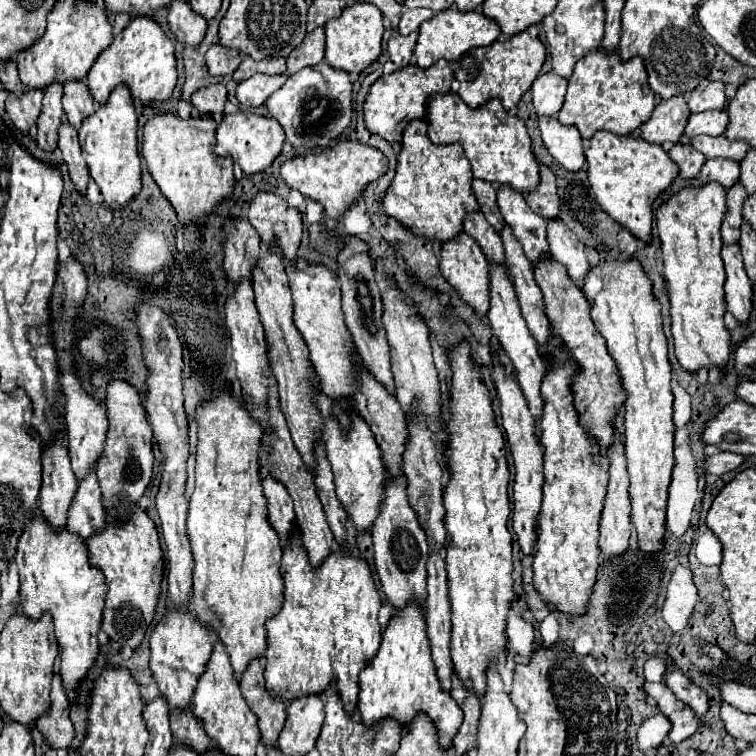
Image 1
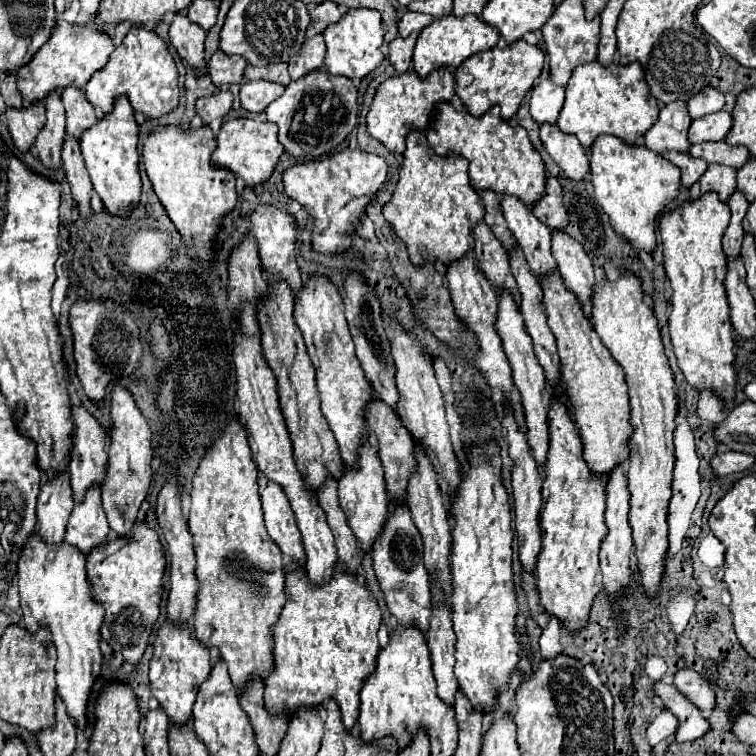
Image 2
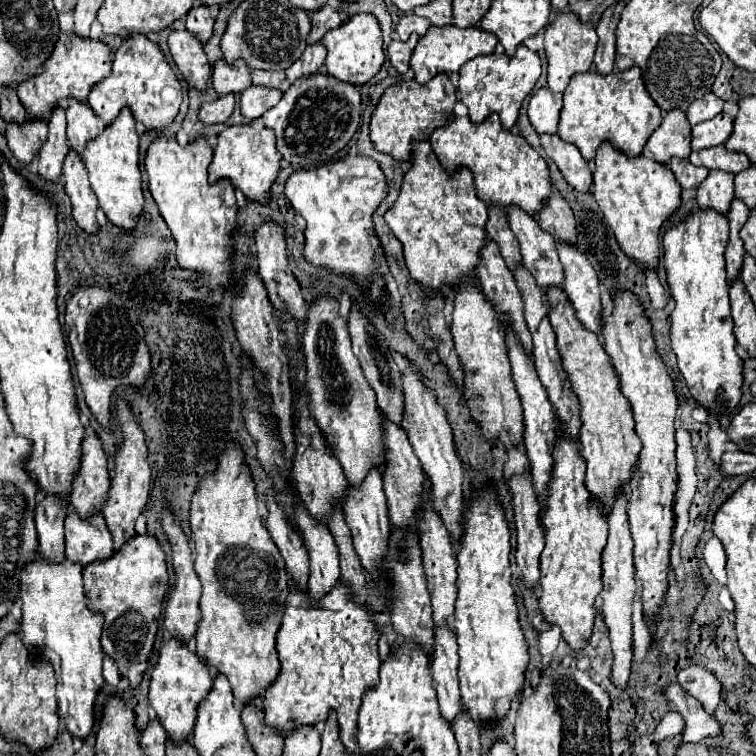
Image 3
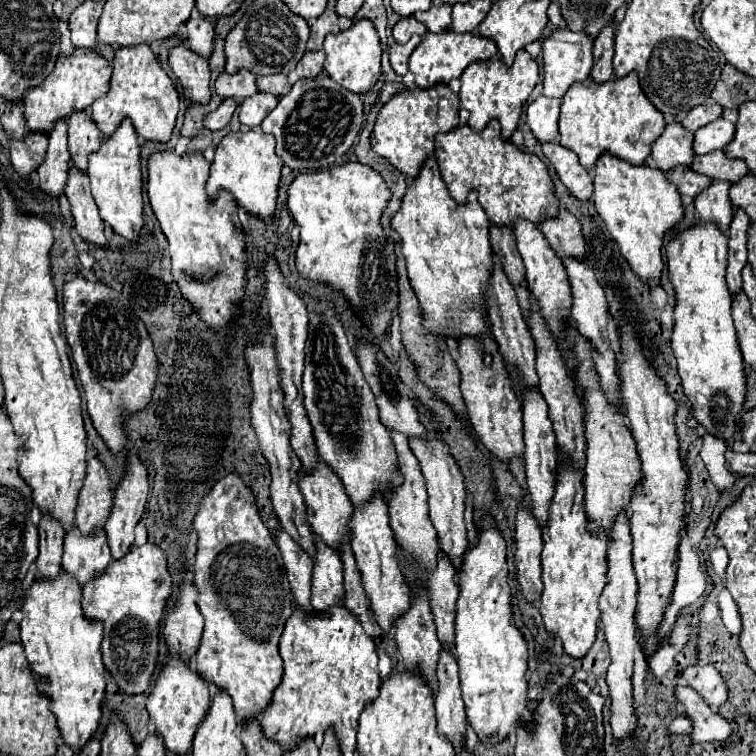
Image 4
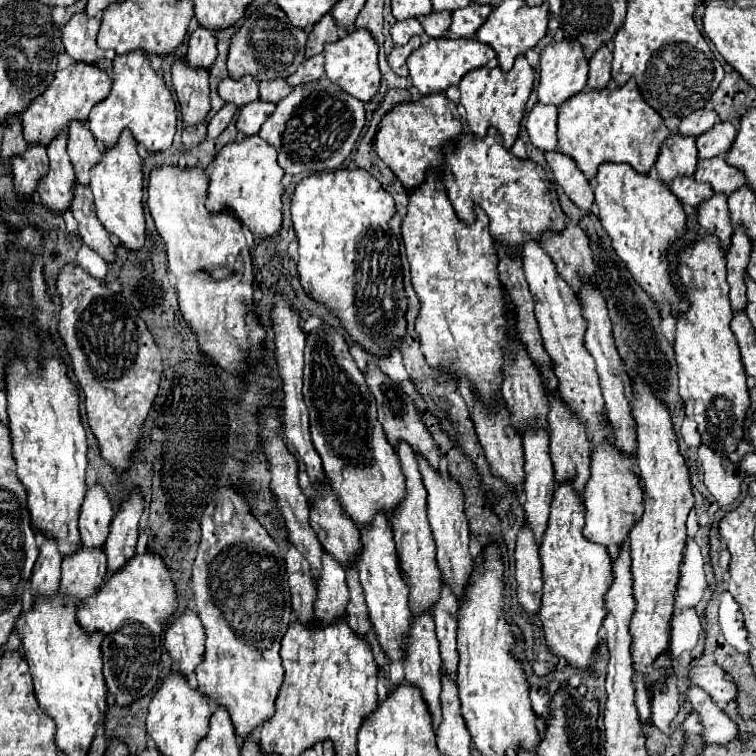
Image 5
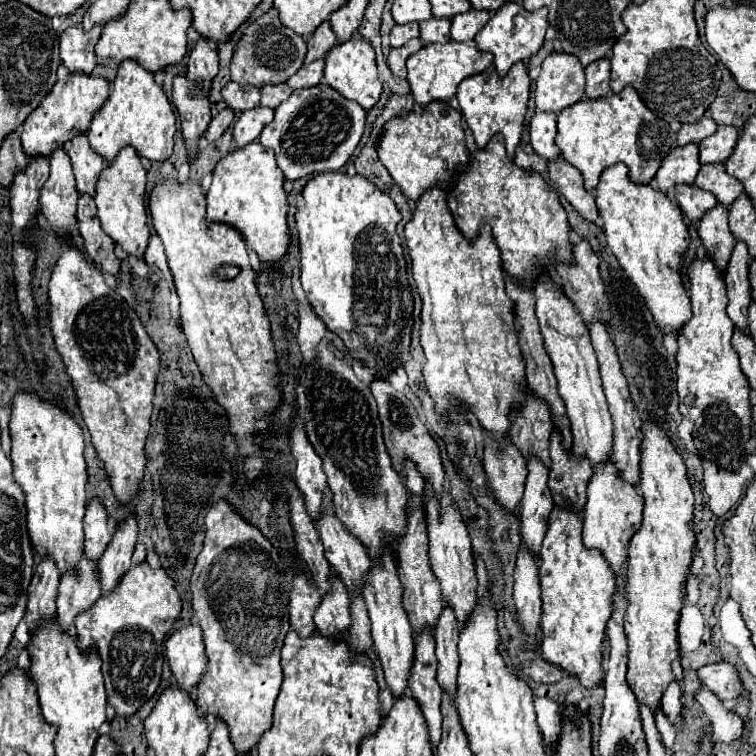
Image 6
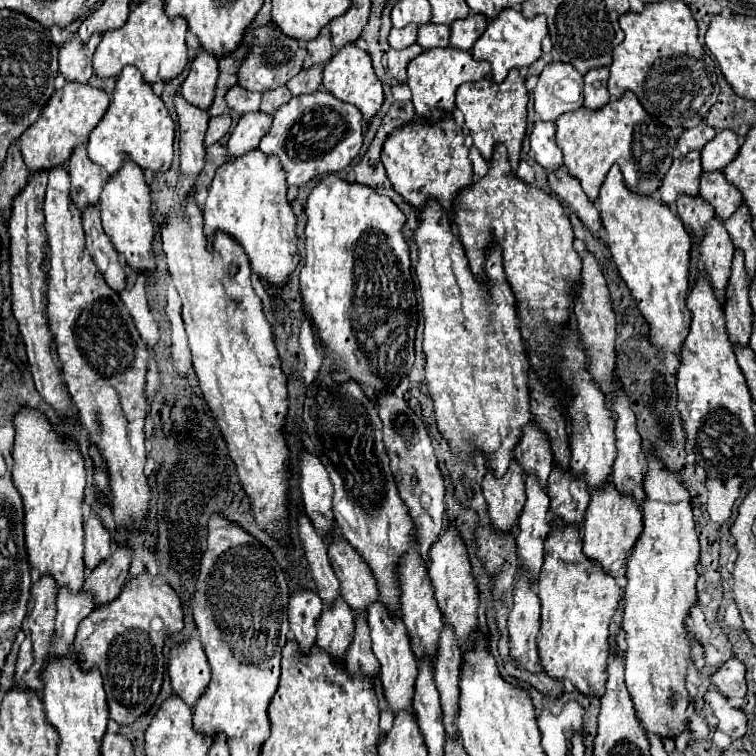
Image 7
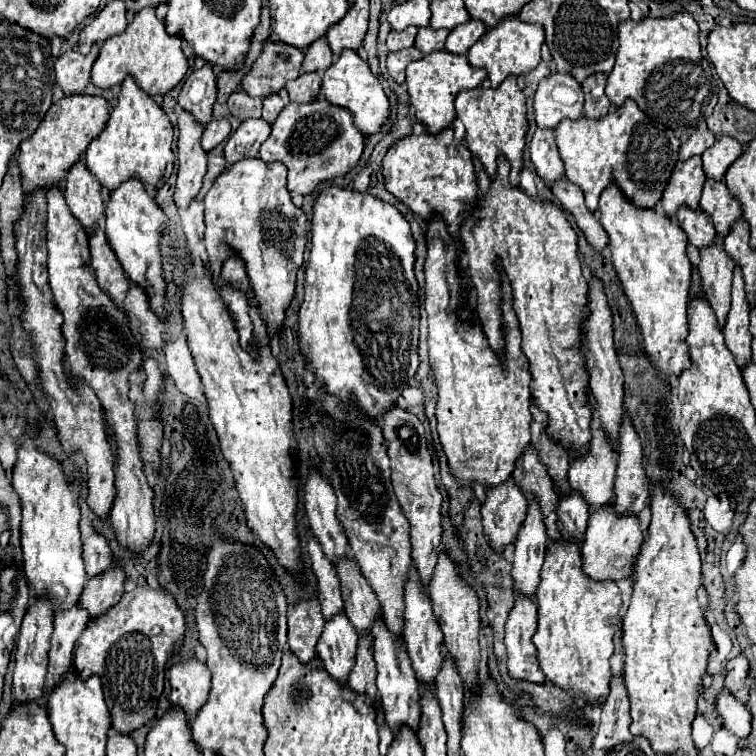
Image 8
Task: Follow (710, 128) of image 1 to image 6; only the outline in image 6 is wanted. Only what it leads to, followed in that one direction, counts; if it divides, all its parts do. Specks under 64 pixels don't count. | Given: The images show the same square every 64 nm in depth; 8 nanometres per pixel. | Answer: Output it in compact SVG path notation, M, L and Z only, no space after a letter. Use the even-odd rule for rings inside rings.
M720 126L716 134L700 142L700 162L716 164L726 162L738 142L738 130L734 126Z

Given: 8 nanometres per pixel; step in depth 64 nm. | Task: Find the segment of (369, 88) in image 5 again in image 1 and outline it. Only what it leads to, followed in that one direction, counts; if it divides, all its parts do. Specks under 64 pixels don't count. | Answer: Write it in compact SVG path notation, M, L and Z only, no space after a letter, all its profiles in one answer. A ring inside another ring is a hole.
M352 4L344 8L342 16L326 22L326 62L344 72L364 72L382 54L382 34L384 34L382 12L374 4Z

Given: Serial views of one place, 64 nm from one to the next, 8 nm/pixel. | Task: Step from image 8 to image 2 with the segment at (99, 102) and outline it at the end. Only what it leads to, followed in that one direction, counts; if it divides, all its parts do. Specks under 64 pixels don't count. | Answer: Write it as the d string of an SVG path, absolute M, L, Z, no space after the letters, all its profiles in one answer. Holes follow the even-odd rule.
M58 16L48 44L34 56L34 60L30 60L26 68L18 72L18 92L22 94L22 100L30 104L30 100L44 100L50 92L62 92L68 86L82 90L92 74L106 66L112 50L114 44L108 34L98 32L92 24L84 28L78 24L68 24Z

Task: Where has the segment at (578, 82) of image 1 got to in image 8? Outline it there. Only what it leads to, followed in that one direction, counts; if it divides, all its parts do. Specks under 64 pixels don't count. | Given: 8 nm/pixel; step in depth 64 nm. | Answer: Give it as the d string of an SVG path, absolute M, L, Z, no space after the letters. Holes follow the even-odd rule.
M626 100L626 106L604 118L562 120L562 124L554 130L558 152L566 168L566 178L582 190L590 212L596 212L602 190L614 184L614 180L626 200L636 206L656 208L660 202L670 180L670 172L678 162L680 140L672 130L648 130L652 126L646 122L648 120L636 102Z

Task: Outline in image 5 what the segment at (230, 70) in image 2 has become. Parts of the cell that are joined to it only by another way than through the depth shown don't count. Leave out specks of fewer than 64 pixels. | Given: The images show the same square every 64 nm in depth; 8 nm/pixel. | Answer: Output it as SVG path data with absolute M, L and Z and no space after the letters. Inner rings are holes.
M244 76L238 82L232 78L226 78L218 86L218 94L222 96L224 102L230 102L236 108L242 108L244 104L258 100L258 84L252 76Z

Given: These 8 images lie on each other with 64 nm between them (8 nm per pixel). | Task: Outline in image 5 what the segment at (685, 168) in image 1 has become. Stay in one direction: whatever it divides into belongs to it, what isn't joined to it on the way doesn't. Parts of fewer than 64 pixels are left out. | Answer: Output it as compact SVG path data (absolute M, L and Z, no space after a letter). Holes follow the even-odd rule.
M678 176L674 182L672 182L672 192L674 196L686 204L686 206L692 206L694 210L698 208L698 204L702 204L702 200L710 200L710 196L714 194L710 184L700 184L696 182L692 176Z

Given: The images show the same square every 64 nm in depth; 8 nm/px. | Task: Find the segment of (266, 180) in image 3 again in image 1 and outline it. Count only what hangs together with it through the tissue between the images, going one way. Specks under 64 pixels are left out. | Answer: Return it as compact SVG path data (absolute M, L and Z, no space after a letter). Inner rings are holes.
M234 112L226 114L216 130L216 146L214 152L218 156L230 156L242 170L244 176L254 176L258 172L264 172L270 168L270 164L276 160L284 144L284 132L282 126L274 118L266 116L254 116L250 112Z

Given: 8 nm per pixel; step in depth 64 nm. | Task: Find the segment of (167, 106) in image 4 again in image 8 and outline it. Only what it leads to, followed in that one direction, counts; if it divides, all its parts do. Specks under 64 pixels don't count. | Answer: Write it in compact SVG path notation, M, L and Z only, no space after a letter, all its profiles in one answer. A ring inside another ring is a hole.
M128 76L120 86L118 108L110 112L106 130L86 150L86 166L90 168L90 174L94 174L94 178L100 182L102 190L114 192L118 184L132 178L140 180L152 190L158 190L164 186L164 178L174 164L174 154L170 148L172 136L174 130L166 112L160 110L156 102L136 86L134 78Z

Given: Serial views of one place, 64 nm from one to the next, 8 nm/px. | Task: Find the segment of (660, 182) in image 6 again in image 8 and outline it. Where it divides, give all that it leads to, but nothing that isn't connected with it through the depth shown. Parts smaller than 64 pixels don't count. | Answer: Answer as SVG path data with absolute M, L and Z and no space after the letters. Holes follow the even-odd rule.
M694 156L686 162L678 162L672 172L672 178L664 190L664 196L658 204L660 212L674 218L680 204L686 204L690 208L698 208L704 182L706 182L706 176L702 170L700 156Z

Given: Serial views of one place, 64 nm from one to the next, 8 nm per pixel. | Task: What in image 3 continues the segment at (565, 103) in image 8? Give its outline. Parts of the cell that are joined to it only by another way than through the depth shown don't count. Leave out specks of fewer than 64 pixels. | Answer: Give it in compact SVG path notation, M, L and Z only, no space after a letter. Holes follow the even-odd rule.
M562 12L560 18L556 18L546 30L544 30L544 54L548 64L548 84L546 88L550 92L564 92L570 78L574 74L588 72L592 68L594 50L596 50L596 30L584 22L578 20L572 12Z

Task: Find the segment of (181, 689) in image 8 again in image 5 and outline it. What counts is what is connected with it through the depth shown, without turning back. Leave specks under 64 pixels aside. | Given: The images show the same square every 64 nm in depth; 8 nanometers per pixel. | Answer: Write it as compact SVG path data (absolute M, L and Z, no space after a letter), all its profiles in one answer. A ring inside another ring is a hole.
M186 610L164 632L164 648L176 662L174 670L190 678L196 666L202 662L204 652L204 628L194 610Z

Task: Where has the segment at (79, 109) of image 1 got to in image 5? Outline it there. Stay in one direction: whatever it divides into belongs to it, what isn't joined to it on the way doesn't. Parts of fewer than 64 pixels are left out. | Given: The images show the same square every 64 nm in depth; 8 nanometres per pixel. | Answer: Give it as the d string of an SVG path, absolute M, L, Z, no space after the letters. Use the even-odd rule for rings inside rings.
M74 122L68 130L68 156L72 160L76 182L88 186L90 184L90 170L94 164L100 164L102 160L102 148L94 140L92 132L88 130L88 124Z

